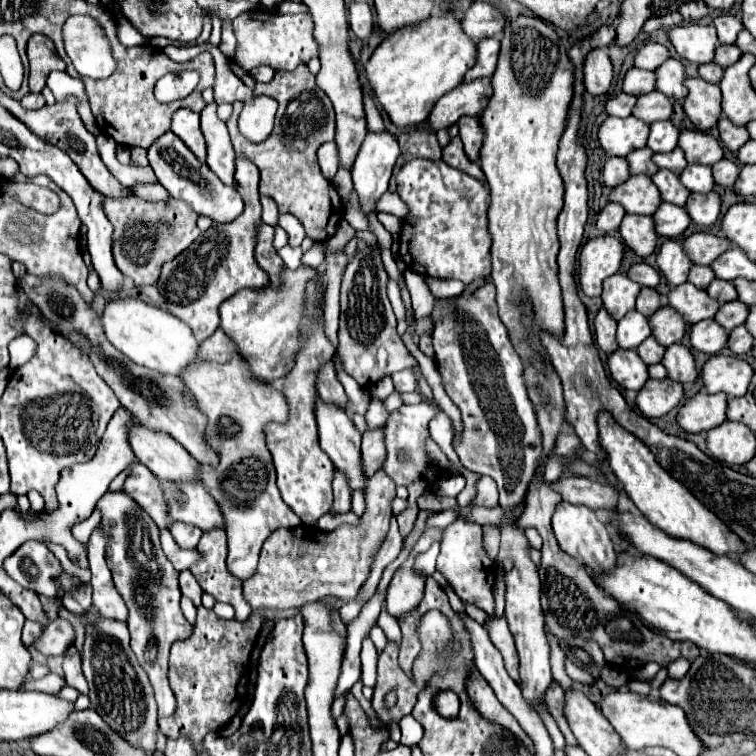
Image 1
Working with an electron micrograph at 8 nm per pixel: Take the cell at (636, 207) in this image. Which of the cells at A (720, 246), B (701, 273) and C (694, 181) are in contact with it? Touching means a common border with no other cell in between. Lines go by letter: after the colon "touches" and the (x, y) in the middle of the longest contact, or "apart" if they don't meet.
A: apart
B: apart
C: apart

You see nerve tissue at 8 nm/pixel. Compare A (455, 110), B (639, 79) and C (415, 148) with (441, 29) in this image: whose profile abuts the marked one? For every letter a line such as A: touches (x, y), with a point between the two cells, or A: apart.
A: touches (439, 98)
B: apart
C: touches (415, 126)

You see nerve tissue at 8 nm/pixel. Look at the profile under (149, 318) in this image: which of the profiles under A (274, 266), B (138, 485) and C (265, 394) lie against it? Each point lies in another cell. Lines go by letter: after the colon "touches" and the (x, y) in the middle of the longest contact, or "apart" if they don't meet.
A: apart
B: apart
C: touches (194, 363)

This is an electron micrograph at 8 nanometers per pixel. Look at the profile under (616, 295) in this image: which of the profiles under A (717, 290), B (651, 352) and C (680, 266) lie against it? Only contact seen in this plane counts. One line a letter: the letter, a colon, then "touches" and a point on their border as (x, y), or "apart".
A: apart
B: apart
C: apart

